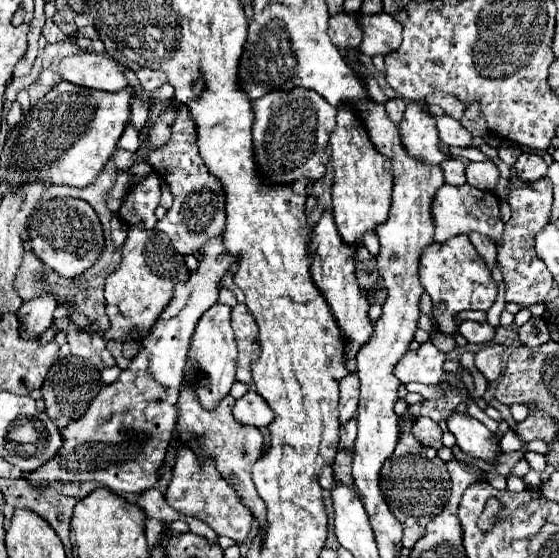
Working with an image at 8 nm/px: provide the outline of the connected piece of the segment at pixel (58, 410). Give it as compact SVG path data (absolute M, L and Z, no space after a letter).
M74 355L60 359L52 367L52 371L48 371L46 381L42 385L48 417L56 423L58 429L66 427L70 421L80 419L80 415L84 415L84 411L88 409L92 399L98 395L100 385L102 385L100 383L100 371L90 361L86 361L82 357L74 357Z

